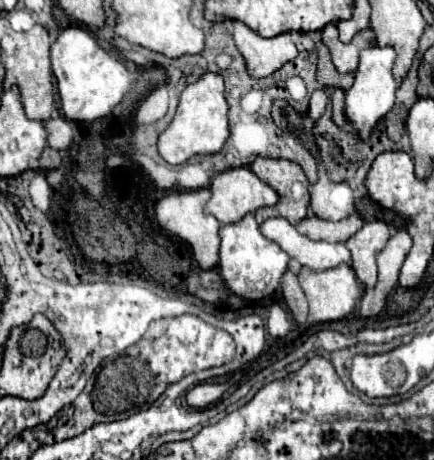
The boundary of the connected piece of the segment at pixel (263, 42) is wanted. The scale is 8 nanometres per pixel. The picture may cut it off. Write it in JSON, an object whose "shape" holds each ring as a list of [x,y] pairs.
{"shape":[[[234,20],[232,38],[236,48],[246,60],[248,74],[252,78],[264,78],[282,68],[286,62],[298,56],[296,46],[290,40],[290,34],[278,34],[274,38],[264,38],[252,32],[246,24]]]}

